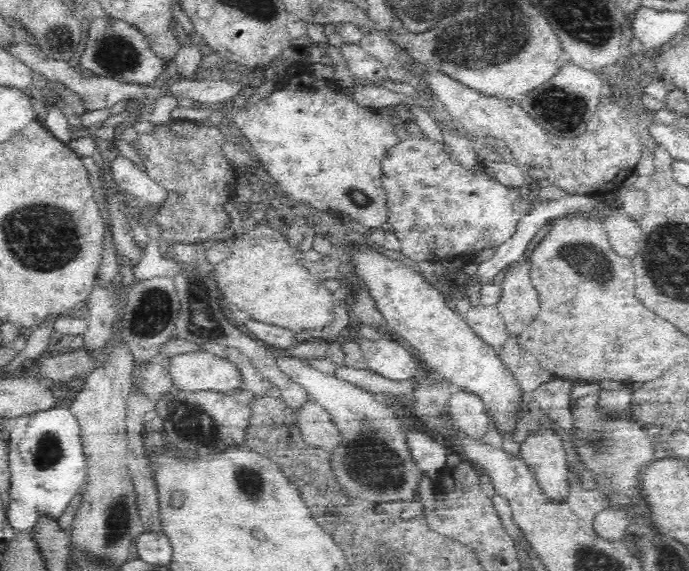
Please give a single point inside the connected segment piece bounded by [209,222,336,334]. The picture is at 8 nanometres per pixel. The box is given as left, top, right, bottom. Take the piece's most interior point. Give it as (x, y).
(262, 276)

